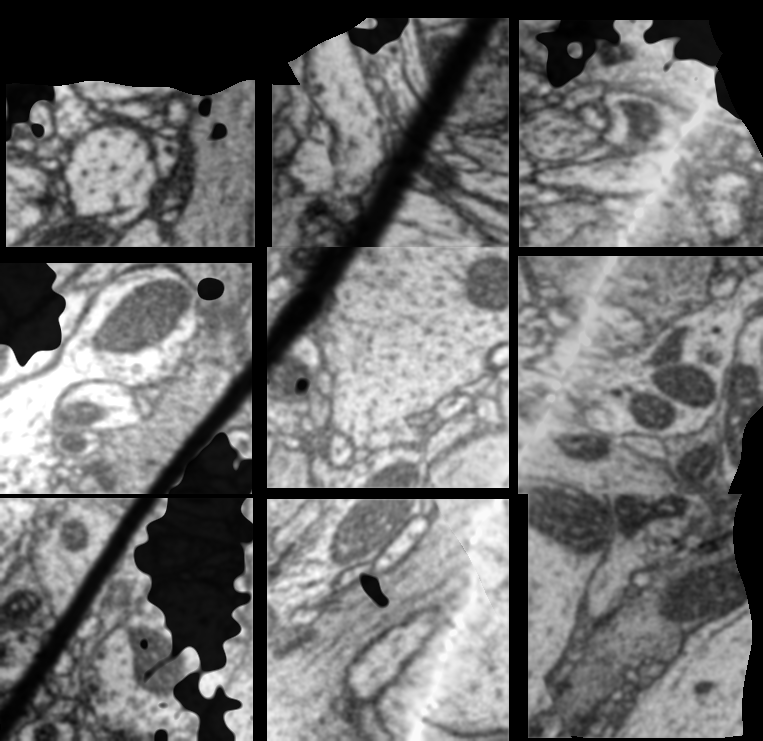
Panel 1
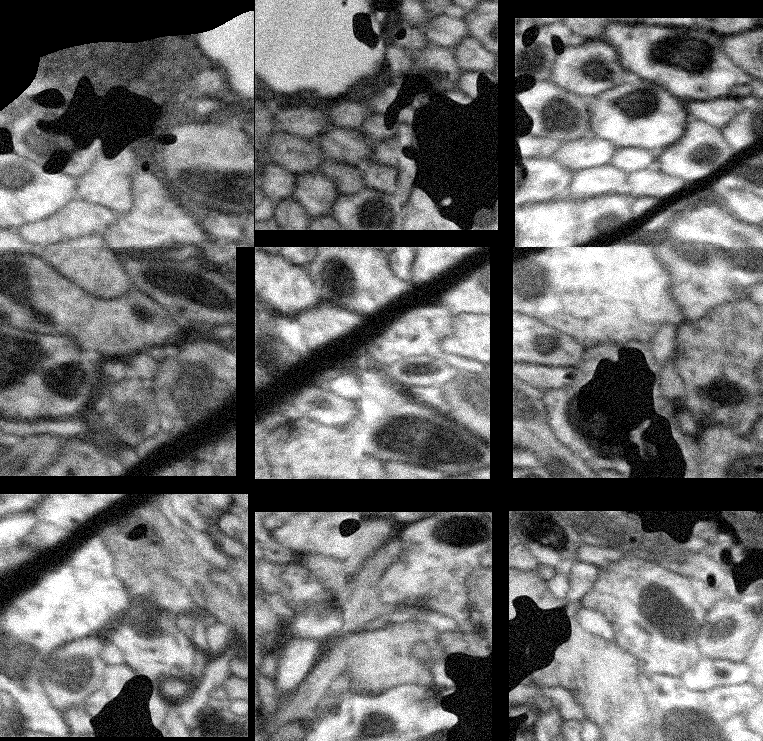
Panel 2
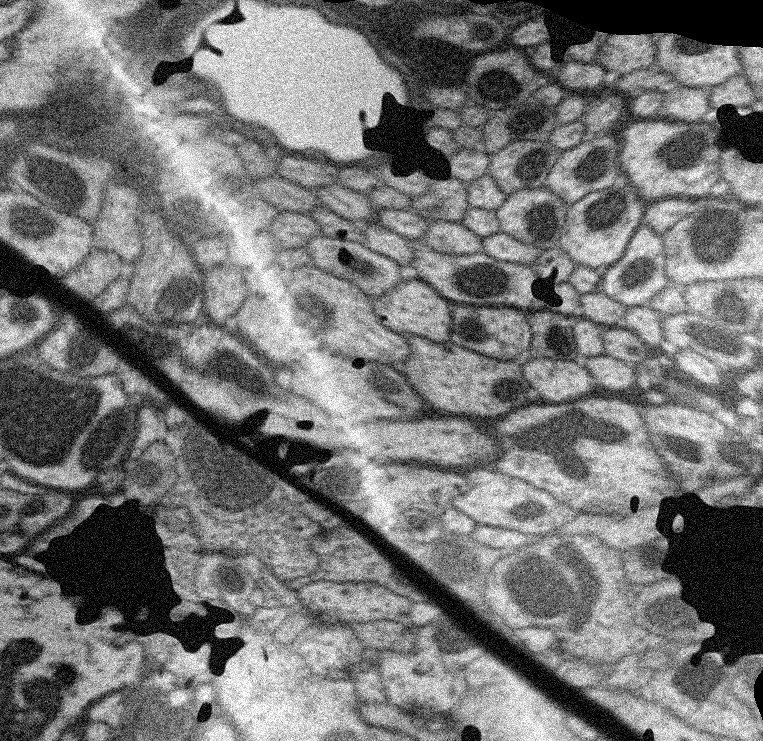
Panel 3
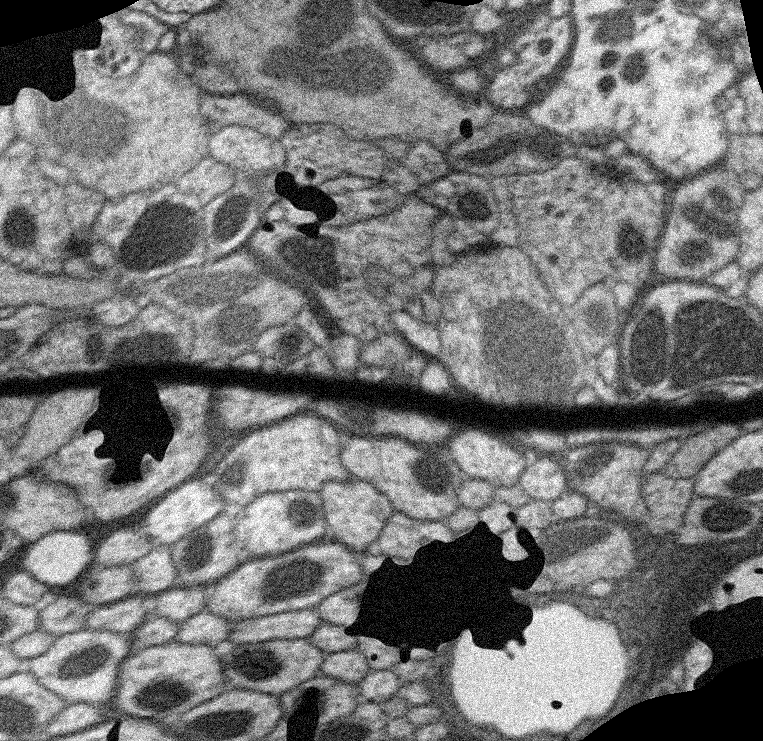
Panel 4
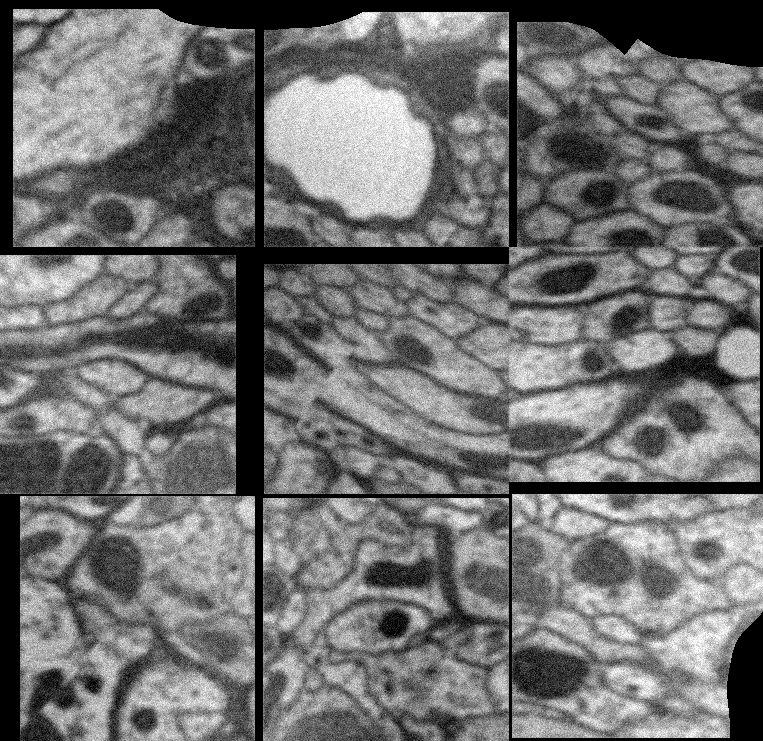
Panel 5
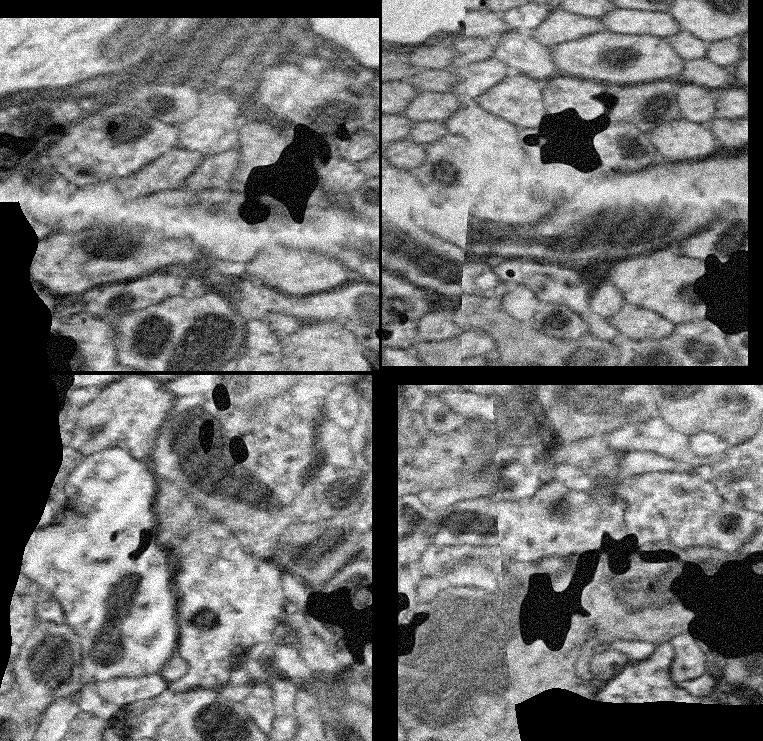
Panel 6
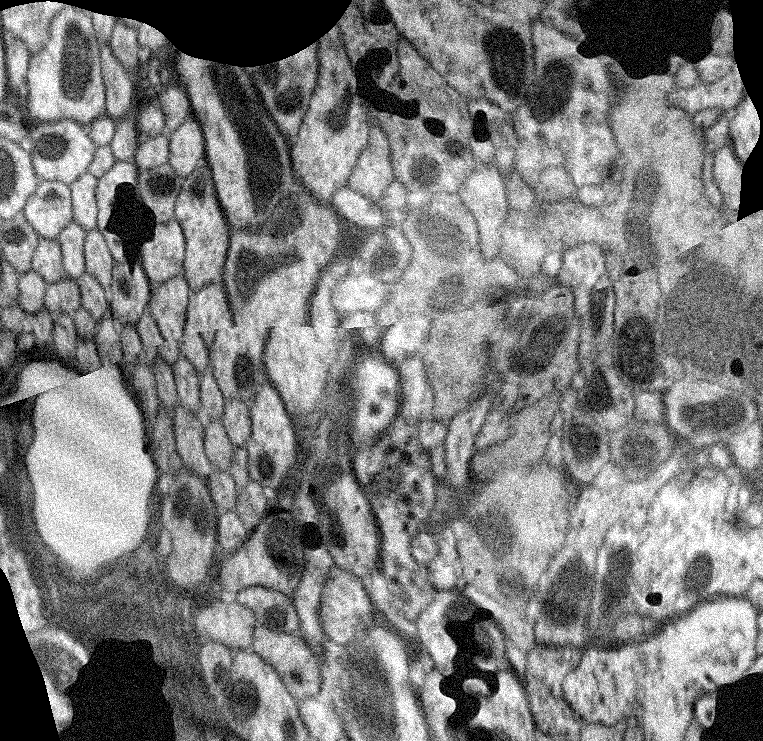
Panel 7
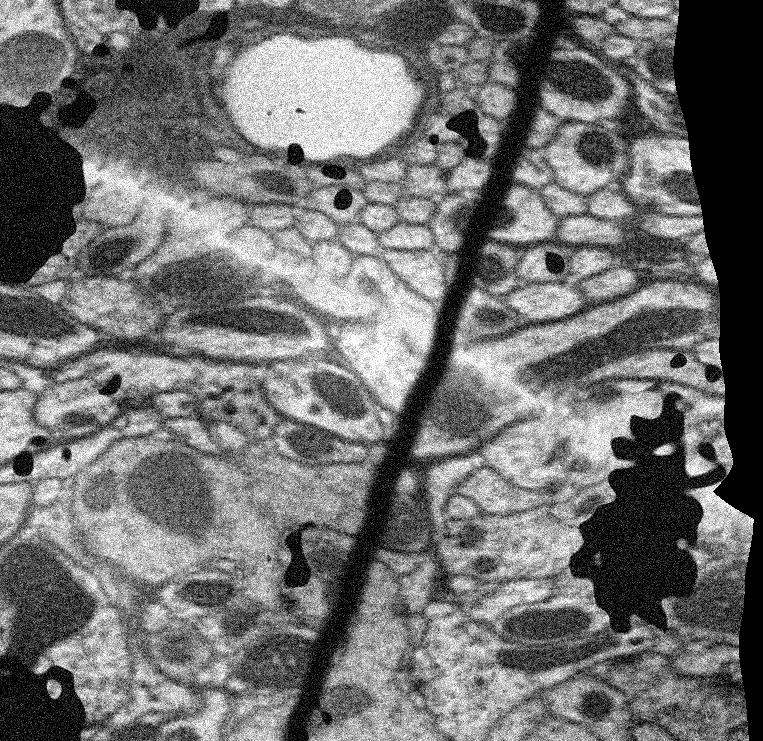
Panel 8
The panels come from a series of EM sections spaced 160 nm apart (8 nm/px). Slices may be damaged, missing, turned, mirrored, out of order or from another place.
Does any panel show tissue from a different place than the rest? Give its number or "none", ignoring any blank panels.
1

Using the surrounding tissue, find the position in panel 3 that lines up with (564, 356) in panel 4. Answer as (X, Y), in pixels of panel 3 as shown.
(194, 462)

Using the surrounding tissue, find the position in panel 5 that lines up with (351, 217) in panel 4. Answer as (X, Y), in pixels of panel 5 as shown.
(374, 596)

